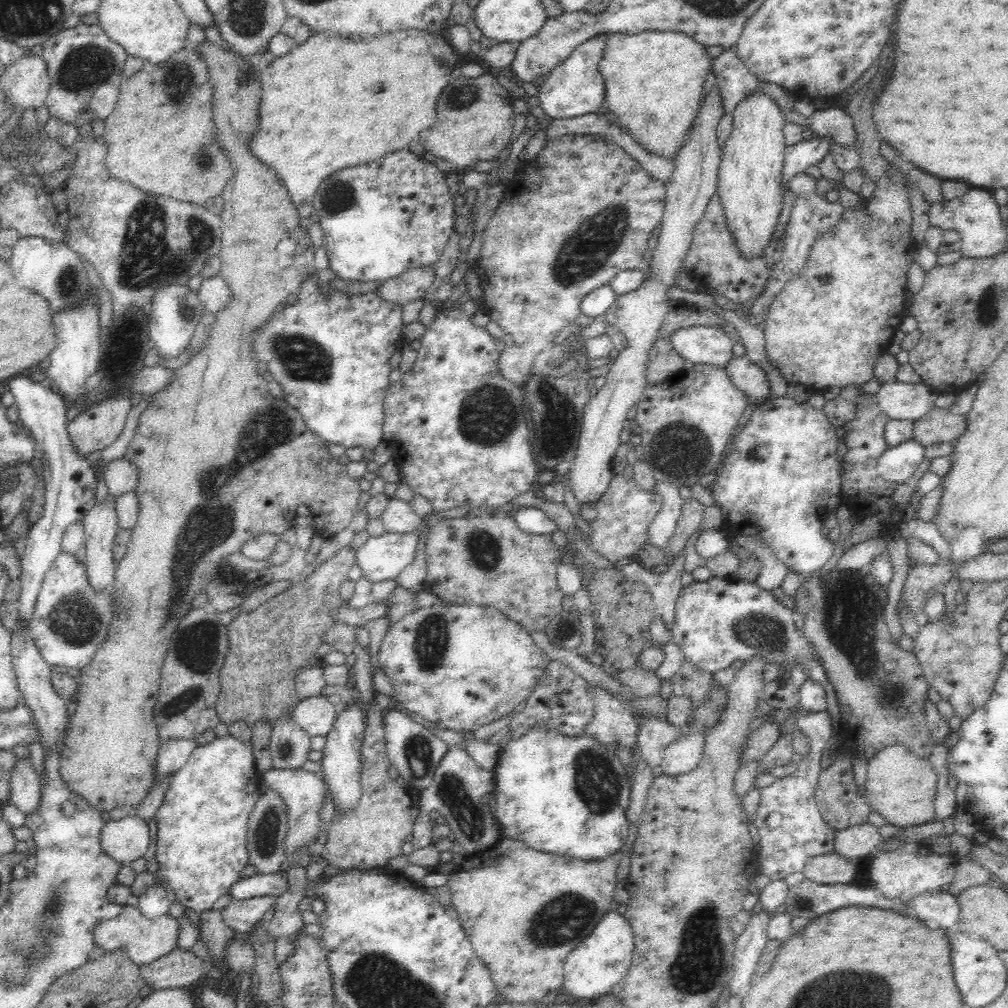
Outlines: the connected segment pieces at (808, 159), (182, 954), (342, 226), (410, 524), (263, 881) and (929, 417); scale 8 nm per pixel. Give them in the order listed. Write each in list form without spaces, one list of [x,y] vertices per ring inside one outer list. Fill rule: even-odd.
[[[815,137],[812,140],[802,139],[796,144],[787,146],[785,150],[782,174],[780,174],[780,187],[789,190],[789,182],[806,168],[818,164],[824,154],[830,152],[832,139]]]
[[[174,949],[157,961],[142,966],[140,973],[142,973],[142,977],[146,980],[145,984],[149,984],[155,989],[182,988],[200,980],[204,976],[204,967],[204,961],[196,957],[192,951]]]
[[[408,148],[390,153],[384,158],[376,159],[374,162],[363,164],[360,166],[351,166],[343,168],[330,177],[324,179],[313,198],[313,206],[315,209],[314,219],[318,221],[324,233],[323,248],[328,256],[328,269],[336,274],[336,278],[342,281],[358,281],[359,283],[384,283],[390,278],[398,278],[404,272],[412,270],[412,268],[430,268],[442,258],[442,254],[446,249],[446,244],[450,240],[450,236],[455,226],[454,211],[458,208],[456,200],[452,199],[452,194],[448,185],[446,185],[446,177],[448,174],[442,173],[436,165],[423,159],[416,157]]]
[[[390,499],[380,516],[386,533],[410,534],[420,526],[421,516],[404,500]]]
[[[256,873],[247,878],[240,878],[228,888],[228,894],[237,901],[264,896],[264,894],[279,897],[286,890],[286,886],[287,878],[282,877],[280,873],[267,875]]]
[[[934,407],[927,415],[914,421],[912,440],[926,448],[937,442],[954,442],[967,426],[965,415],[954,415],[949,409]]]

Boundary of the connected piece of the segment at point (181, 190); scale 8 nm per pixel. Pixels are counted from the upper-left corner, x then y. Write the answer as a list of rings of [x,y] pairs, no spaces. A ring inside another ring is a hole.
[[[190,45],[175,52],[168,60],[165,60],[157,66],[158,68],[154,66],[154,70],[148,70],[148,63],[146,63],[146,66],[144,66],[140,72],[136,72],[131,77],[125,78],[121,84],[118,102],[116,102],[112,114],[104,120],[103,139],[106,141],[106,145],[108,145],[108,152],[106,152],[106,158],[104,158],[104,167],[108,169],[110,177],[128,181],[128,185],[132,185],[136,187],[136,189],[142,190],[142,192],[148,192],[148,194],[158,197],[170,197],[180,202],[192,203],[196,206],[207,207],[212,198],[221,196],[224,187],[233,175],[233,168],[228,157],[224,154],[218,142],[216,142],[217,128],[214,126],[214,122],[212,122],[212,106],[190,106],[190,104],[194,104],[194,102],[196,102],[196,104],[210,104],[210,100],[212,100],[212,87],[208,85],[208,67],[204,65],[202,57],[198,57],[198,53],[196,53]]]

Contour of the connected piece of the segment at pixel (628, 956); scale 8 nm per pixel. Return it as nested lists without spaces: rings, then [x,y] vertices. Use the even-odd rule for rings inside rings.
[[[608,911],[579,945],[568,953],[563,967],[562,990],[572,994],[578,1001],[593,1001],[611,992],[613,986],[624,979],[633,961],[634,933],[625,915]]]

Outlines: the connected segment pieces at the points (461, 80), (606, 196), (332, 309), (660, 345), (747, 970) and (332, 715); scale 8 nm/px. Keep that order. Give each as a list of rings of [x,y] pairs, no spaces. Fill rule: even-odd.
[[[486,71],[476,78],[460,75],[444,87],[437,100],[434,126],[419,134],[426,152],[448,160],[454,168],[468,170],[480,160],[492,160],[506,147],[514,130],[514,98],[498,83],[495,73]]]
[[[564,135],[547,142],[536,158],[521,163],[514,180],[508,183],[504,192],[503,200],[496,214],[490,218],[484,229],[482,250],[480,258],[475,260],[473,270],[478,273],[480,287],[483,294],[480,297],[480,306],[483,311],[500,326],[503,332],[503,341],[506,345],[504,352],[500,354],[499,369],[504,378],[518,385],[520,388],[527,383],[527,380],[534,369],[533,362],[536,356],[544,348],[555,343],[557,335],[566,327],[575,324],[575,320],[582,314],[581,302],[583,298],[596,288],[610,285],[612,278],[624,270],[640,270],[646,274],[649,270],[648,260],[644,260],[644,253],[647,248],[648,239],[652,230],[660,224],[664,215],[666,187],[664,182],[652,178],[624,149],[620,148],[613,140],[605,144],[603,141],[594,139],[595,135]]]
[[[309,277],[299,287],[299,299],[287,307],[282,307],[282,310],[274,311],[272,316],[256,326],[256,330],[252,330],[253,348],[251,351],[251,358],[256,364],[262,363],[266,365],[266,371],[270,372],[272,380],[275,380],[282,388],[284,394],[284,400],[288,405],[296,408],[296,412],[300,413],[300,416],[304,419],[304,425],[310,429],[312,433],[317,434],[318,437],[322,437],[326,442],[333,442],[334,444],[340,444],[344,448],[352,448],[352,446],[361,446],[365,450],[374,449],[380,442],[382,442],[382,424],[384,422],[383,404],[386,394],[386,390],[389,387],[388,374],[390,374],[389,360],[397,351],[400,351],[406,344],[402,338],[402,307],[400,305],[390,305],[390,303],[384,303],[382,297],[378,297],[377,292],[368,292],[368,294],[342,294],[342,292],[336,292],[330,288],[330,284],[325,288],[325,295],[320,294],[320,288],[318,284],[315,284],[315,278]]]
[[[668,339],[658,340],[649,358],[646,378],[651,385],[668,380],[673,373],[687,366],[687,363],[672,349]]]
[[[764,910],[751,915],[746,930],[737,936],[733,960],[735,970],[727,984],[730,996],[743,996],[756,984],[753,978],[760,955],[769,941],[767,928],[770,917]]]
[[[318,695],[302,699],[294,706],[294,720],[310,737],[327,736],[338,718],[339,706]]]

